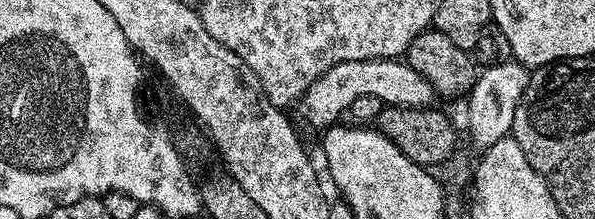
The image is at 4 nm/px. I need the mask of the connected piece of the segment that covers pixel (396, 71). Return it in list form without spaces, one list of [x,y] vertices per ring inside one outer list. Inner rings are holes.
[[[402,59],[354,60],[353,62],[337,62],[337,66],[325,70],[325,74],[321,74],[321,78],[317,78],[312,82],[306,92],[299,97],[297,109],[299,108],[304,122],[309,127],[326,130],[336,122],[342,121],[350,113],[353,102],[357,102],[357,98],[365,98],[366,96],[369,98],[381,98],[381,102],[385,106],[425,108],[432,103],[431,99],[436,99],[437,93],[435,89],[431,88],[429,82],[425,82],[425,78],[421,78],[421,74],[417,74],[417,70],[410,68]]]

